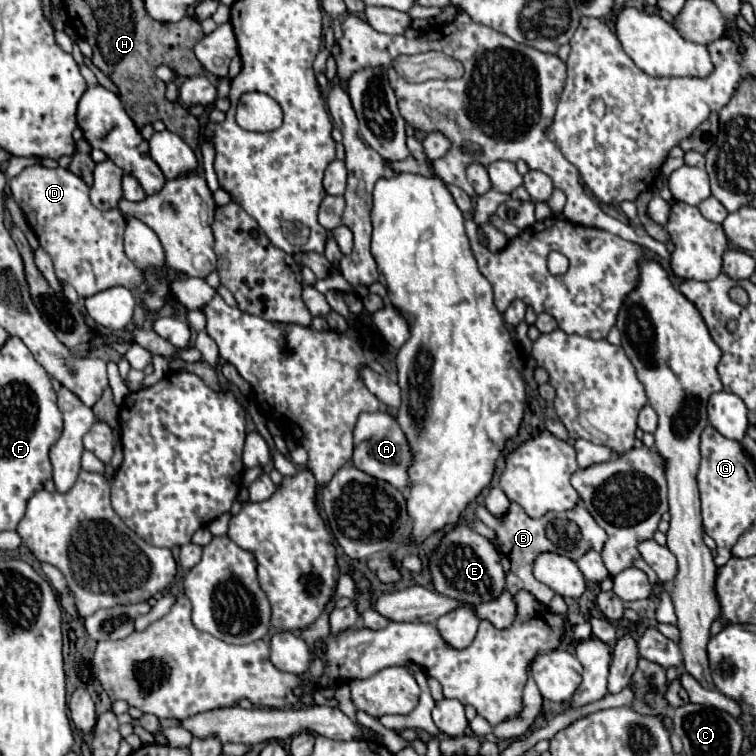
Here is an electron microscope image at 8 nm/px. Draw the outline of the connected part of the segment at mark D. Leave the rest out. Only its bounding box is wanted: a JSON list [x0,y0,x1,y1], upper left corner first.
[10,164,142,298]

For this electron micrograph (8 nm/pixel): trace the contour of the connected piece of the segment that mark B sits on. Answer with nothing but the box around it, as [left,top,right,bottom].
[476,502,608,606]

